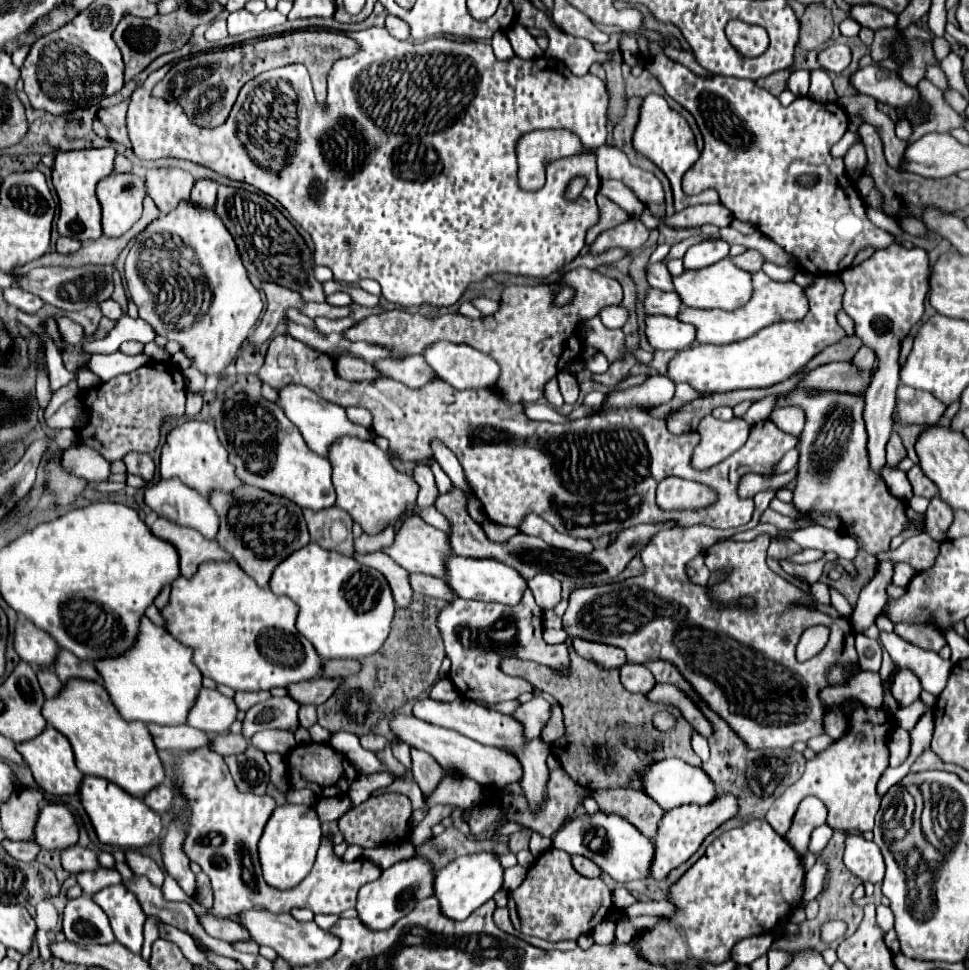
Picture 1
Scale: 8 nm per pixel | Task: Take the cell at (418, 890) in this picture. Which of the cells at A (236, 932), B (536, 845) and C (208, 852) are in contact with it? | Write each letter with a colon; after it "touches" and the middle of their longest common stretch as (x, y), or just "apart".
A: apart
B: apart
C: touches (364, 885)

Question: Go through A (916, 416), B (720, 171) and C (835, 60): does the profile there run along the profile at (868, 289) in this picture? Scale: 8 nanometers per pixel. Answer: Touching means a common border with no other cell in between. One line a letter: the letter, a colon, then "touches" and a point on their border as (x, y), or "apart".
A: touches (895, 399)
B: touches (886, 247)
C: apart

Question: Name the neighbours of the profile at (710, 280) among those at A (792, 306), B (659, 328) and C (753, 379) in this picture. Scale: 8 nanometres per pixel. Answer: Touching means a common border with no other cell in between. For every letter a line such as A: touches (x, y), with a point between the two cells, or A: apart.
A: touches (724, 309)
B: apart
C: apart

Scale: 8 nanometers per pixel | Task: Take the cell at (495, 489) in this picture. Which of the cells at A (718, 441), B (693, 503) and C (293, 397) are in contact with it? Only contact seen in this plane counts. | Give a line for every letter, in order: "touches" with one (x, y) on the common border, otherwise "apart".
A: touches (720, 461)
B: touches (690, 480)
C: touches (315, 393)

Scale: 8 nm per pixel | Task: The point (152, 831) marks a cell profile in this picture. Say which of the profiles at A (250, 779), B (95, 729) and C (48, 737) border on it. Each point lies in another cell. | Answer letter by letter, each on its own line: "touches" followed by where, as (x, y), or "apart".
A: apart
B: touches (114, 784)
C: touches (80, 783)

